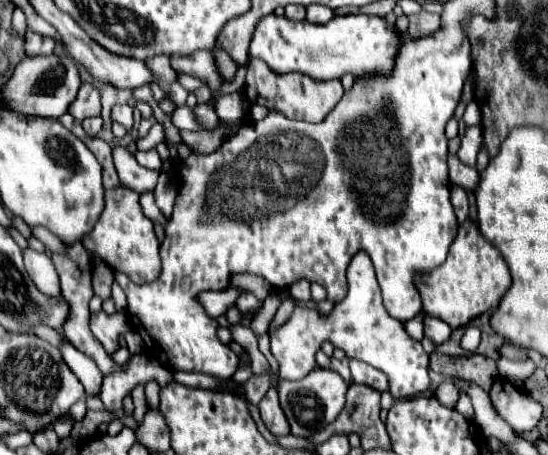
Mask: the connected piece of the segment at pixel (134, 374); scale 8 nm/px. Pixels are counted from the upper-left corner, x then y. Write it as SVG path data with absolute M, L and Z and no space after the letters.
M146 353L132 355L128 363L104 377L100 399L108 411L118 411L122 409L124 397L130 395L136 385L146 385L148 381L158 381L160 387L166 387L168 383L174 383L174 377L166 367L156 363L154 357Z

